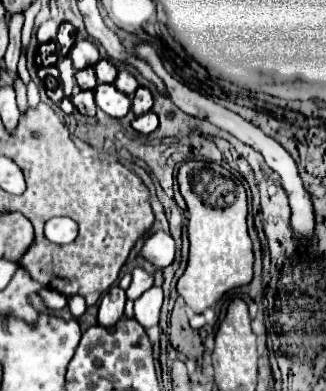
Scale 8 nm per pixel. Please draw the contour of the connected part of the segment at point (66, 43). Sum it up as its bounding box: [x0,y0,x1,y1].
[56,23,75,51]

